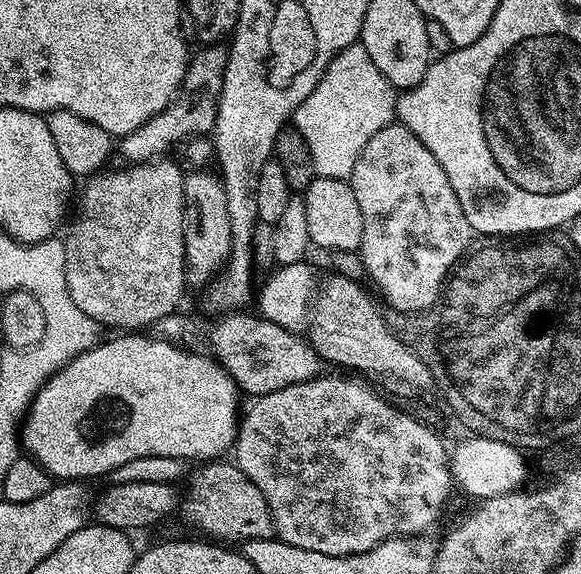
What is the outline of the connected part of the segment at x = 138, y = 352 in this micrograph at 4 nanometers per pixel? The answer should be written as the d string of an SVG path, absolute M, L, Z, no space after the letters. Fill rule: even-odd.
M127 331L122 335L115 335L112 341L107 341L107 339L100 340L98 345L94 345L89 351L85 351L81 355L77 355L71 360L66 367L63 369L58 369L58 371L53 374L49 380L41 387L41 391L37 391L37 395L31 400L31 408L27 410L26 417L23 418L23 423L21 426L21 445L25 450L26 456L30 457L32 461L35 461L40 465L45 472L48 473L52 479L58 479L60 482L65 481L83 481L88 479L87 477L103 477L106 473L111 473L114 469L119 469L122 465L127 465L130 461L135 461L138 457L203 457L199 459L219 459L224 456L223 452L230 450L235 444L235 438L239 436L239 422L241 420L241 408L239 409L239 397L241 398L241 390L238 385L235 384L235 380L228 375L227 370L222 369L218 361L210 355L204 355L202 357L199 353L191 353L190 348L184 347L182 345L175 344L174 341L170 339L164 339L161 337L156 337L154 335L148 335L148 337L142 337L144 334L139 331Z

